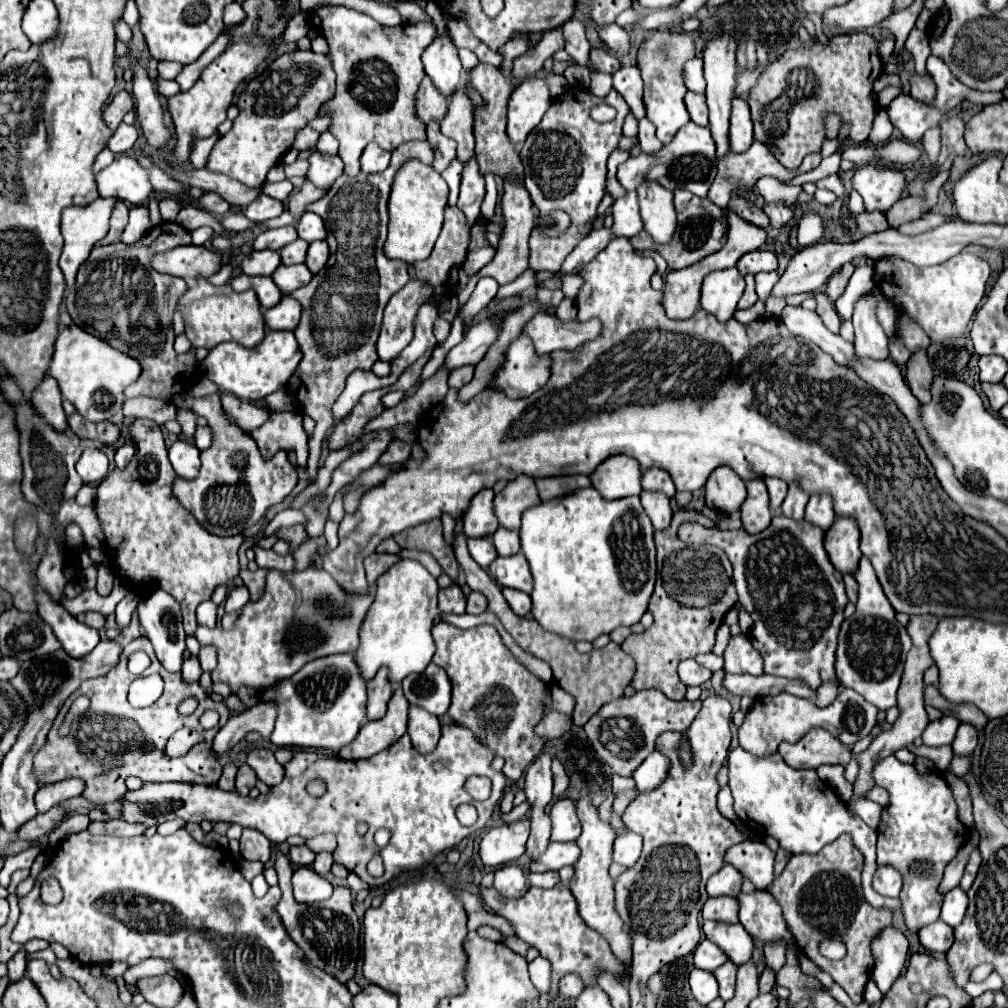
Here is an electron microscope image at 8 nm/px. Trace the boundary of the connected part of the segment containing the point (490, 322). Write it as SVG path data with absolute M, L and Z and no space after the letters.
M485 318L467 328L463 340L447 354L445 366L459 368L463 364L477 364L489 350L489 346L499 338L499 326L495 318Z

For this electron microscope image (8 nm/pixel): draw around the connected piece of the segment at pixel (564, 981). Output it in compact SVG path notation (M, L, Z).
M567 974L559 982L559 992L561 992L561 996L567 996L567 998L577 998L583 988L585 988L585 984L577 974Z

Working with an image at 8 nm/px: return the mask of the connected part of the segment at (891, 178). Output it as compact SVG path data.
M867 164L855 170L853 188L861 194L865 212L887 212L899 200L905 176L899 170Z

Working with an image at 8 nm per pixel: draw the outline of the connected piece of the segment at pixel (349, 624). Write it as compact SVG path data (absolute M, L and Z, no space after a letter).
M309 568L303 572L291 574L291 572L269 570L267 588L265 588L263 598L259 602L249 602L243 606L241 616L235 622L233 630L223 630L221 626L213 628L213 630L197 626L197 630L195 630L197 642L201 646L215 644L217 652L219 652L219 664L211 672L213 682L227 682L227 684L231 684L233 692L237 692L241 684L247 684L255 690L265 690L273 682L293 676L297 670L301 670L307 662L311 662L315 658L357 650L359 628L373 602L373 596L369 596L369 594L365 594L365 596L351 594L349 596L345 590L339 588L339 584L325 570Z

